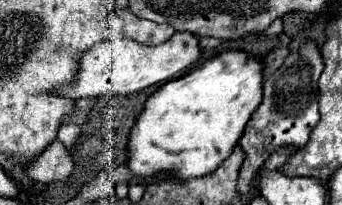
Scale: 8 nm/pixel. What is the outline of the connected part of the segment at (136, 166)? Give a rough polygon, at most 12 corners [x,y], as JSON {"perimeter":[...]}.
{"perimeter":[[224,50],[160,86],[132,174],[198,178],[262,102],[264,60]]}

